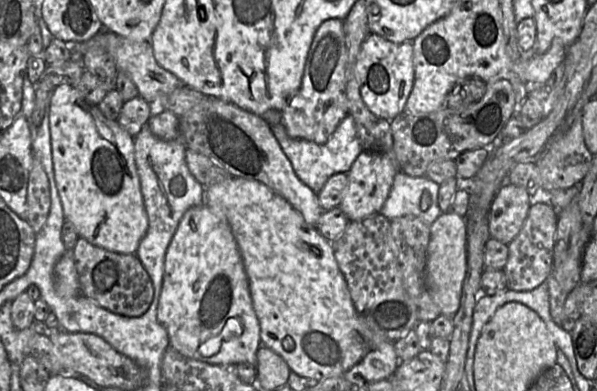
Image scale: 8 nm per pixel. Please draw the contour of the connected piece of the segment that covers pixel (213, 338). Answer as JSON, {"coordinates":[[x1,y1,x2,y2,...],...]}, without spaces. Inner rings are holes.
{"coordinates":[[205,204,184,213,167,248,157,319,167,331,169,345,187,358,215,365,245,363,255,367,257,363,260,325,242,255,228,222]]}

